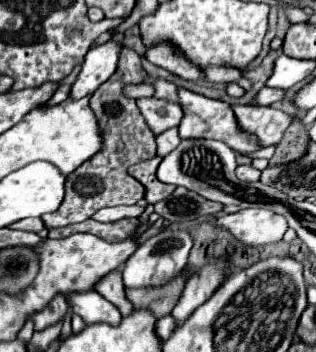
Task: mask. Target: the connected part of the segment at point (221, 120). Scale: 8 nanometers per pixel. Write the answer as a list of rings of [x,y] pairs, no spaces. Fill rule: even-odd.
[[[179,88],[179,100],[185,106],[185,118],[179,126],[179,138],[181,140],[189,140],[189,138],[205,138],[205,140],[221,140],[225,142],[229,148],[233,148],[235,152],[255,152],[259,150],[255,138],[251,138],[249,134],[243,134],[239,130],[239,126],[235,126],[235,114],[231,114],[231,106],[221,102],[221,100],[211,100],[205,98],[201,94],[189,92]]]

